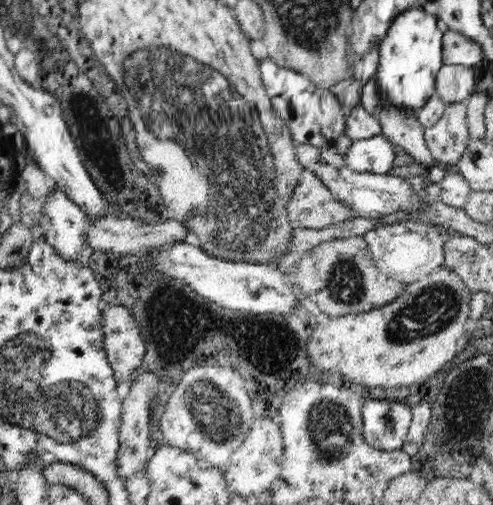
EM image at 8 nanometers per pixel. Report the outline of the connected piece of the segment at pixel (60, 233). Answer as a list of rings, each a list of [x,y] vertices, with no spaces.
[[[59,189],[40,216],[42,237],[64,262],[78,262],[82,258],[82,252],[89,246],[88,226],[87,216]]]

